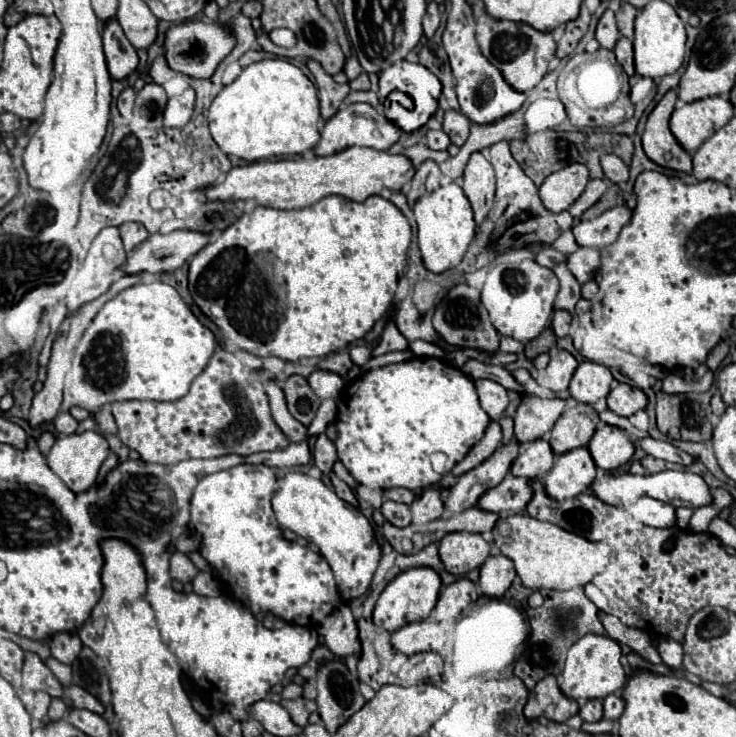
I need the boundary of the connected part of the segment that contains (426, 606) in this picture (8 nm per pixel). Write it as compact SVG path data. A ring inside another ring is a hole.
M409 568L409 570L401 572L381 592L381 596L375 604L375 610L373 610L373 624L379 628L385 628L387 632L395 632L409 622L425 620L437 604L439 590L441 590L441 578L431 568Z

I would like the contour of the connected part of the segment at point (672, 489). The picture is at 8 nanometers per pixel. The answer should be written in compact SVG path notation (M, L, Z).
M665 470L653 476L633 476L629 472L623 474L605 474L601 480L595 480L595 484L591 486L595 496L605 500L607 504L619 504L621 500L637 500L637 496L651 496L655 500L673 504L673 506L689 506L689 508L701 508L701 506L709 506L711 504L711 492L709 486L705 484L705 480L697 474L689 474L689 472L675 472L675 470Z

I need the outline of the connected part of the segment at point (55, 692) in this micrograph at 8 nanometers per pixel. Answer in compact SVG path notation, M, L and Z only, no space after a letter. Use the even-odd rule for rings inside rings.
M27 652L25 664L23 664L23 686L29 690L43 690L49 696L63 698L63 686L53 676L53 672L43 664L43 660L37 654Z

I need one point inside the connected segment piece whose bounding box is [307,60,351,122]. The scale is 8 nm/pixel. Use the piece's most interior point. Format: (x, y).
(331, 94)

